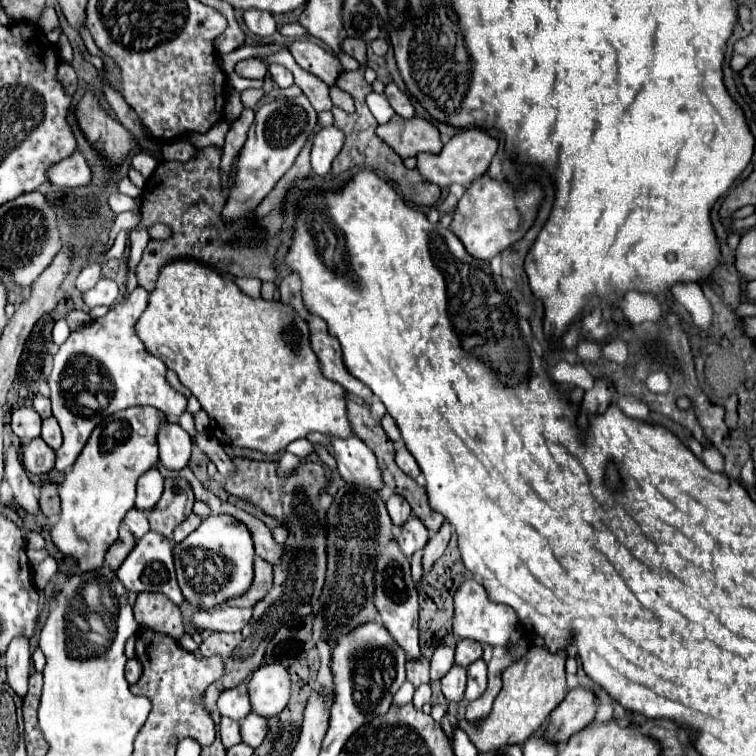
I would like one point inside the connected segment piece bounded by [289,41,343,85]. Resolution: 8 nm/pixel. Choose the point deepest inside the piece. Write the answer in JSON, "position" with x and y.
{"position":[312,57]}

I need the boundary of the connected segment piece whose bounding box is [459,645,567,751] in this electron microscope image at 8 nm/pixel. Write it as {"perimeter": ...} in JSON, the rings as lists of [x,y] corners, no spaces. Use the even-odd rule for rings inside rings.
{"perimeter":[[[533,645],[525,657],[503,671],[503,689],[499,691],[491,713],[479,723],[479,727],[461,721],[461,729],[467,731],[469,739],[479,751],[491,751],[509,743],[525,743],[551,715],[551,711],[565,699],[565,659],[567,647],[559,651],[549,651],[547,647]]]}

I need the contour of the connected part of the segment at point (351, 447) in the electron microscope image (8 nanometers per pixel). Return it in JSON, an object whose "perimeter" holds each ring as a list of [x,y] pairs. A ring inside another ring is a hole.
{"perimeter":[[[351,435],[349,439],[331,437],[331,443],[339,465],[339,475],[343,477],[345,483],[381,491],[383,479],[377,467],[377,459],[373,451],[369,451],[369,447],[357,435]]]}

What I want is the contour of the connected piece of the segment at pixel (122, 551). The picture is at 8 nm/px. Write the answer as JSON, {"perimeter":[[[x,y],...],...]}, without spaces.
{"perimeter":[[[121,525],[121,531],[119,531],[117,541],[109,547],[109,553],[105,553],[105,563],[109,565],[109,569],[115,571],[123,563],[123,559],[131,553],[133,547],[135,547],[133,533],[125,525]]]}

